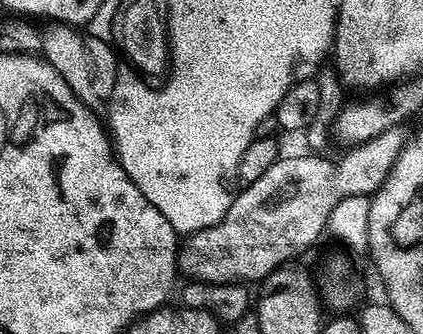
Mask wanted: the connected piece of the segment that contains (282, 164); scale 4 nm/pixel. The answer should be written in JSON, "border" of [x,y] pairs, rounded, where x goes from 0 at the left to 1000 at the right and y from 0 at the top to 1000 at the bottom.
{"border":[[[927,374],[915,392],[905,392],[896,404],[887,404],[877,416],[868,416],[856,434],[832,437],[816,461],[809,464],[799,482],[775,482],[773,473],[759,470],[768,464],[730,464],[740,470],[681,470],[681,464],[667,464],[655,473],[655,485],[641,497],[615,536],[603,536],[603,548],[577,557],[553,587],[546,620],[537,632],[537,644],[527,644],[527,656],[518,668],[508,668],[499,680],[489,680],[480,692],[468,698],[444,701],[426,725],[423,754],[418,763],[418,802],[430,820],[437,817],[447,829],[468,829],[463,838],[475,847],[492,847],[499,853],[548,853],[553,847],[615,847],[626,838],[631,820],[641,811],[650,811],[664,793],[690,784],[709,763],[719,746],[730,746],[749,719],[759,710],[759,695],[771,695],[778,647],[783,632],[792,632],[792,620],[801,620],[801,608],[811,608],[811,596],[823,590],[858,590],[865,584],[879,584],[898,566],[901,554],[915,536],[915,524],[924,512],[924,500],[934,488],[934,476],[948,458],[948,443],[957,437],[962,419],[962,398],[955,398],[955,383],[948,374]]]}

